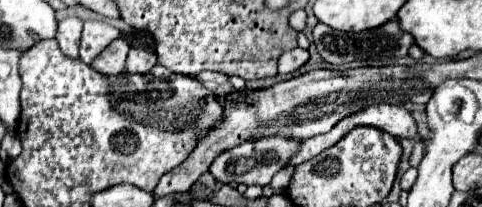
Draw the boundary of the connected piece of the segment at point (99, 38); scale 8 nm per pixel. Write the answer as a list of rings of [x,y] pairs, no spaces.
[[[87,20],[85,28],[83,28],[83,38],[81,38],[81,60],[85,64],[91,64],[95,56],[99,56],[105,46],[109,46],[115,38],[119,38],[121,32],[105,22],[95,22],[95,20]]]

